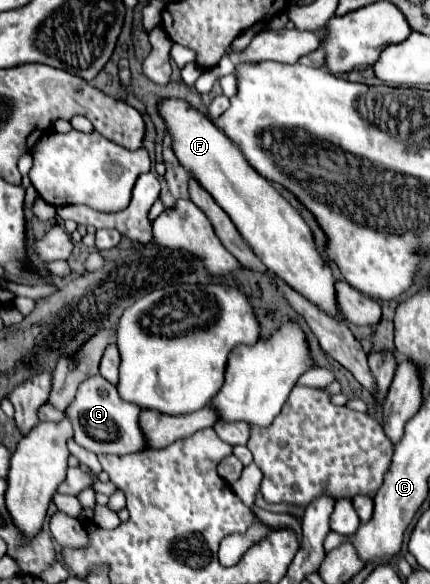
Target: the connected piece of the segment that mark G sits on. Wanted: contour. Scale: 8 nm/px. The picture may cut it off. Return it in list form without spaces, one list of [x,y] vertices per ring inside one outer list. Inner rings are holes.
[[[100,374],[90,376],[90,380],[84,380],[78,386],[74,400],[66,408],[66,416],[74,428],[74,440],[82,448],[92,450],[94,454],[120,454],[122,456],[122,454],[144,450],[146,442],[138,428],[138,414],[140,414],[140,408],[132,402],[124,402],[118,396],[116,386],[104,380]]]

